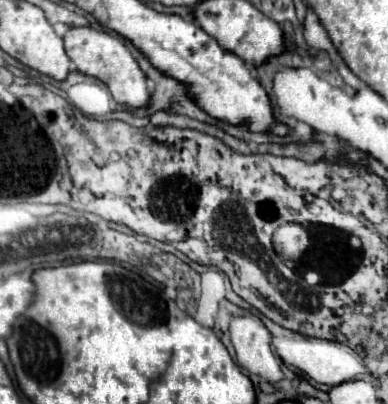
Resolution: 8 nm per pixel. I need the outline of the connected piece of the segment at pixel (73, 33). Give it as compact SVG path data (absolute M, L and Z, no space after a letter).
M68 27L64 33L64 49L70 61L74 61L76 69L104 81L112 93L112 97L126 107L142 107L150 103L150 93L146 87L146 79L138 63L134 61L132 53L124 45L124 41L118 35L112 35L108 31L96 31L92 27Z

